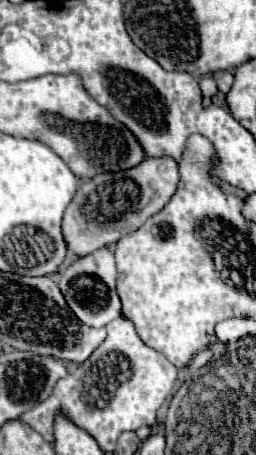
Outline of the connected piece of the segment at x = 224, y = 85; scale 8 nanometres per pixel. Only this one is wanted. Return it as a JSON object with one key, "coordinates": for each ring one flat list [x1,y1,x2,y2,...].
{"coordinates":[[220,72,220,74,216,76,218,90,220,90,222,94,228,94,228,92,230,92,230,88,232,88,232,80,234,80,232,72]]}

